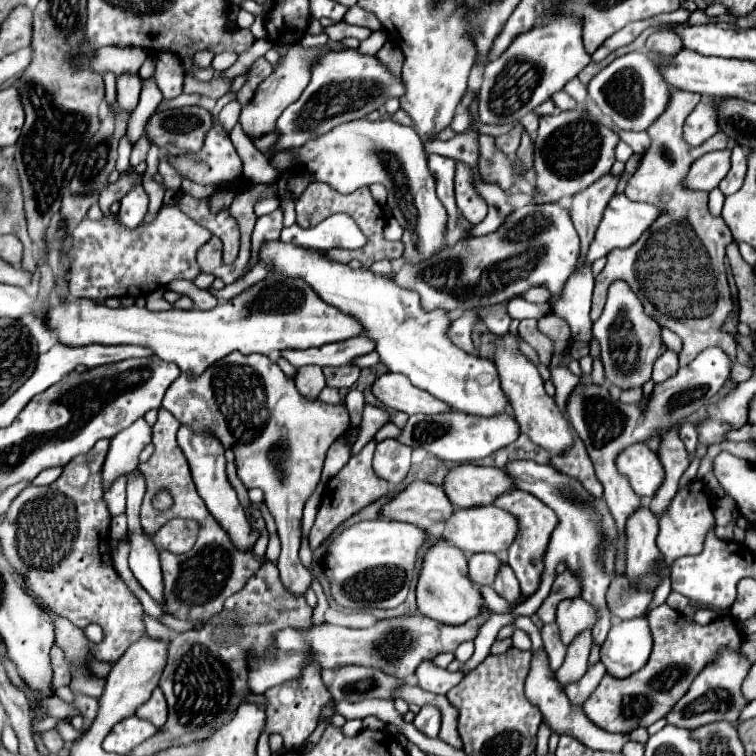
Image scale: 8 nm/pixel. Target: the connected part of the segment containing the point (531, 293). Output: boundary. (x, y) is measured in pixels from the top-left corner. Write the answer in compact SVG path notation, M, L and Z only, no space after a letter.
M538 287L538 289L528 289L528 291L522 295L522 299L530 301L530 303L546 303L546 301L548 301L548 291L542 289L542 287Z

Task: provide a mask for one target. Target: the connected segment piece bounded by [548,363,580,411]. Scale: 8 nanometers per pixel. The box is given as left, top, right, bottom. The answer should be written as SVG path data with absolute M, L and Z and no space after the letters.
M548 363L548 369L550 369L552 383L556 387L556 401L558 401L560 409L564 411L564 405L566 405L566 399L570 395L570 389L574 389L576 383L580 383L580 377L576 377L564 363L560 363L556 367L552 363Z

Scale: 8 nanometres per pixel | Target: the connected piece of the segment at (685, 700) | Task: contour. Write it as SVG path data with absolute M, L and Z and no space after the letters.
M724 649L724 653L720 653L718 661L706 665L706 669L694 679L694 683L690 685L688 693L674 705L674 709L666 715L666 721L670 725L678 725L678 727L688 727L688 729L696 729L714 721L736 721L740 711L746 707L746 699L742 697L740 685L744 681L744 677L750 671L750 663L740 655L740 651L728 651Z

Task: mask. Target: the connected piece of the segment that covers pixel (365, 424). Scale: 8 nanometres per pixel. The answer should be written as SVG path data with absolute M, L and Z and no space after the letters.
M366 405L366 407L364 407L364 419L362 419L362 425L360 425L360 437L358 437L358 441L352 445L352 455L360 453L360 449L362 449L368 441L372 441L374 433L376 433L384 423L388 423L388 421L390 421L388 411L378 409L378 407L372 407L372 405Z

